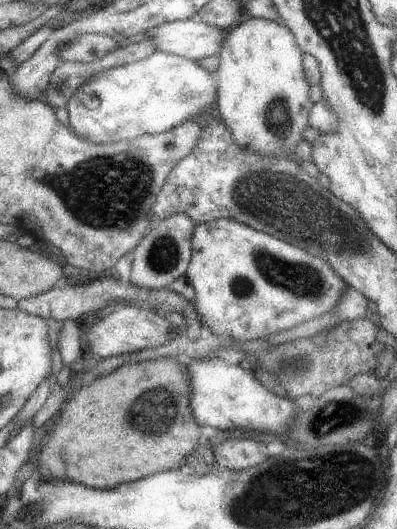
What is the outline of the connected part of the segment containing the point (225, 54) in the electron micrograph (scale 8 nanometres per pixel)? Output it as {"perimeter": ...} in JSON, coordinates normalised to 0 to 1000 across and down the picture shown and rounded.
{"perimeter":[[[615,30],[582,53],[567,55],[567,76],[544,102],[552,123],[537,138],[547,155],[539,202],[557,231],[577,242],[592,272],[642,291],[741,299],[736,284],[763,263],[766,242],[778,240],[773,216],[788,200],[778,189],[778,159],[763,140],[761,100],[743,83],[733,57],[705,42]]]}

